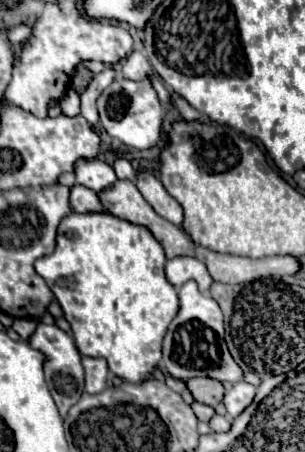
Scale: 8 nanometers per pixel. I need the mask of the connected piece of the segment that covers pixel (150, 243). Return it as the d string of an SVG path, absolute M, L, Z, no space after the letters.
M70 214L58 226L56 250L34 262L70 322L82 356L104 358L118 378L142 384L162 358L162 340L180 300L164 274L166 256L154 236L112 214Z

